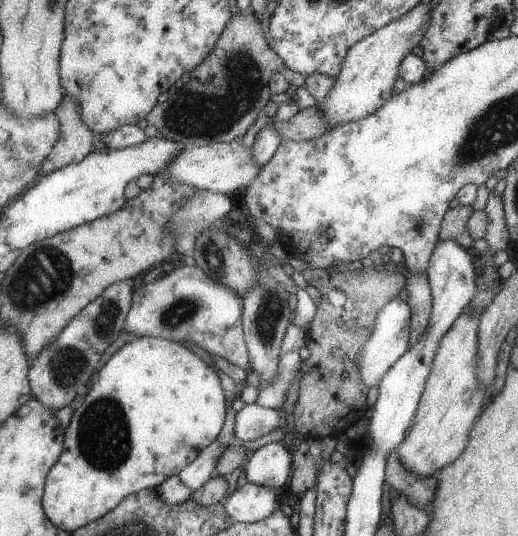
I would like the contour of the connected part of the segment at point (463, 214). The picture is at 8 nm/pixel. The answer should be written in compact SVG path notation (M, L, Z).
M456 206L448 209L441 221L437 241L453 240L466 250L472 251L473 239L467 231L467 218L473 213L472 206Z

